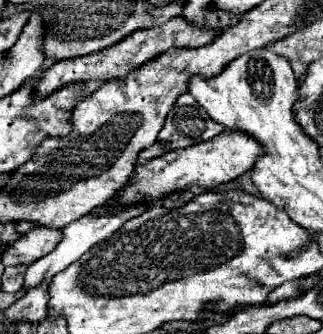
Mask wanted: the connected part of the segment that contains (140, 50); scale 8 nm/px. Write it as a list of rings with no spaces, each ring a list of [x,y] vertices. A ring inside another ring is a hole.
[[[173,18],[163,26],[157,28],[149,28],[149,30],[137,30],[131,36],[127,36],[125,40],[121,40],[119,44],[105,48],[101,52],[95,54],[87,54],[87,56],[79,56],[79,58],[71,58],[71,60],[63,60],[63,62],[55,62],[51,66],[47,66],[41,74],[41,78],[35,84],[35,98],[47,98],[49,92],[57,92],[59,88],[65,88],[69,84],[89,84],[89,82],[109,82],[109,80],[125,80],[129,72],[137,70],[139,66],[147,64],[149,60],[155,60],[155,56],[161,56],[163,52],[167,52],[169,48],[199,48],[201,44],[209,44],[217,34],[207,30],[207,28],[199,28],[193,26],[191,22],[187,22],[185,18]]]

